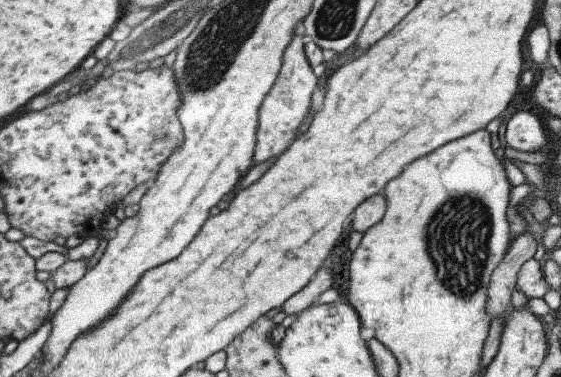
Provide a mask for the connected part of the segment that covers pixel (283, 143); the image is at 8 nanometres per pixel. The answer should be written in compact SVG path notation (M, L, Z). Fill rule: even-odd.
M293 35L291 44L283 54L283 64L273 83L271 91L266 95L258 115L257 147L252 159L253 165L270 161L283 154L295 140L299 126L306 121L311 108L311 95L314 88L321 82L312 71L311 65L305 55L305 42L303 37Z

